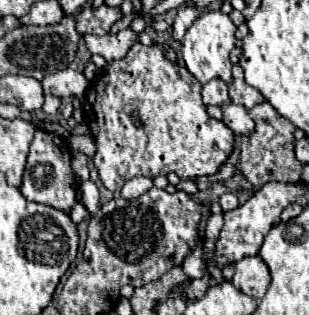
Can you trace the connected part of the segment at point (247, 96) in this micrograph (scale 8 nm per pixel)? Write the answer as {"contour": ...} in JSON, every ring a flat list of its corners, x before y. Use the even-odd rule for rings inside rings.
{"contour":[[233,66,233,82,229,84,229,96,231,96,231,102,241,104,241,106,245,106,247,110,263,102,261,92,255,90,253,86,249,86,249,84,245,82,241,66]]}

